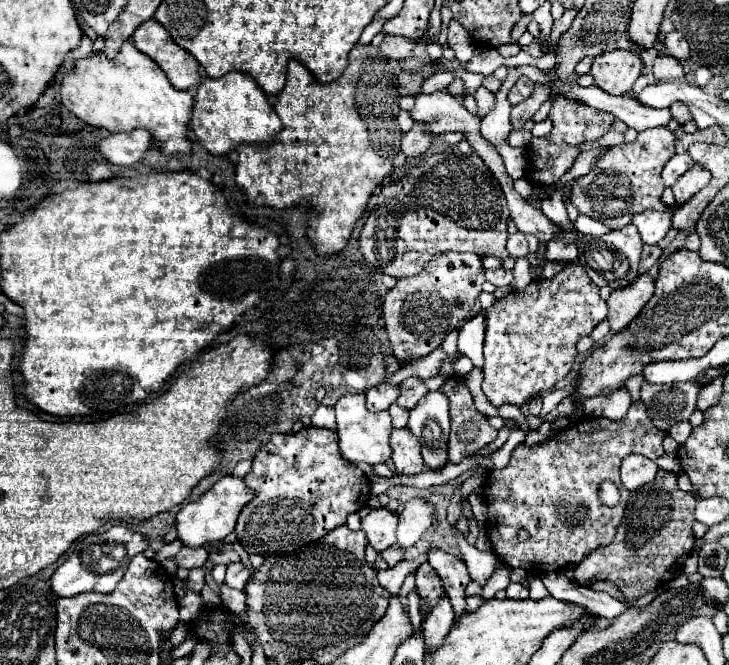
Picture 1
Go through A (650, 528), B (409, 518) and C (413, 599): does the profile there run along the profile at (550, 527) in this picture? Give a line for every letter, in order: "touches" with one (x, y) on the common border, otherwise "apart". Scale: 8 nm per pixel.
A: touches (612, 538)
B: apart
C: apart

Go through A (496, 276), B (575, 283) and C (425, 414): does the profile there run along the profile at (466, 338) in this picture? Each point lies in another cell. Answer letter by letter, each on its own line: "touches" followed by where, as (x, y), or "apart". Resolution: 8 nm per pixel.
A: apart
B: touches (483, 339)
C: apart

